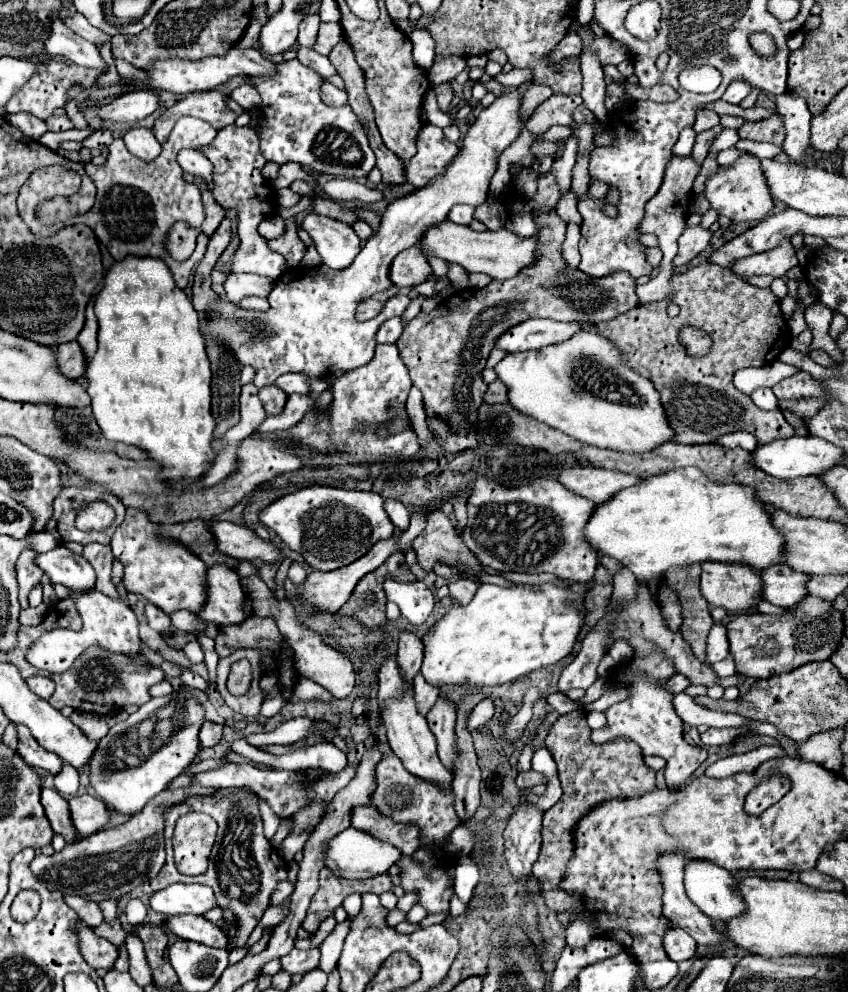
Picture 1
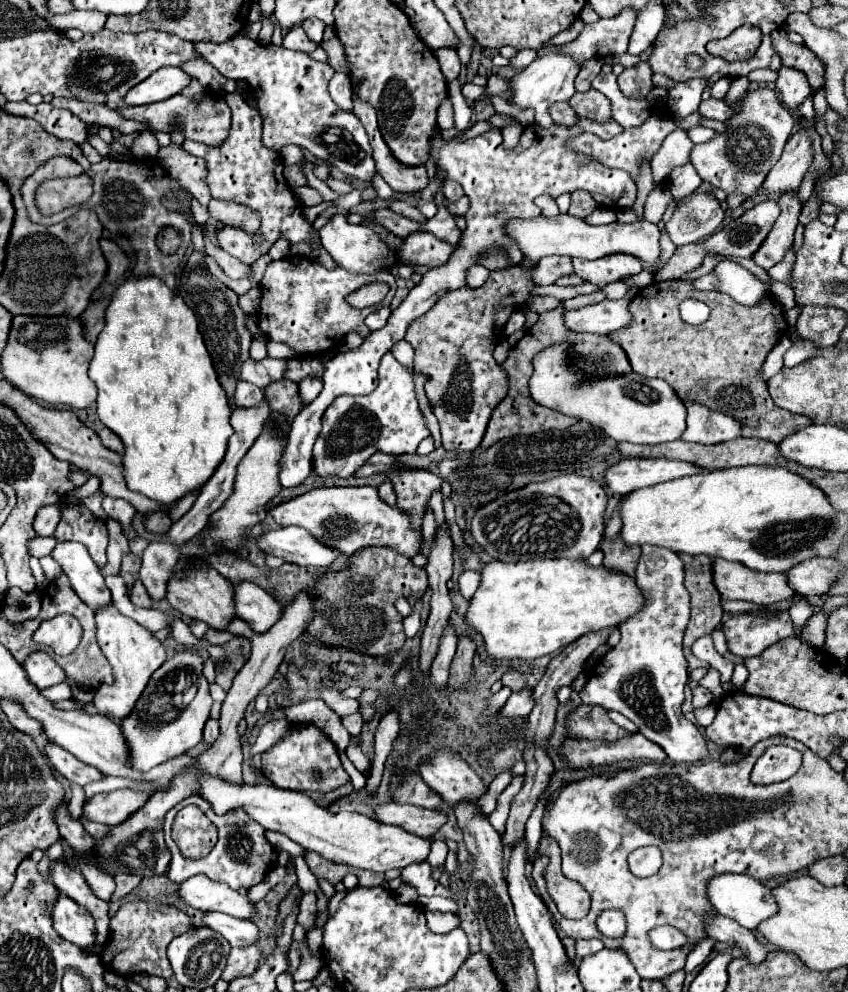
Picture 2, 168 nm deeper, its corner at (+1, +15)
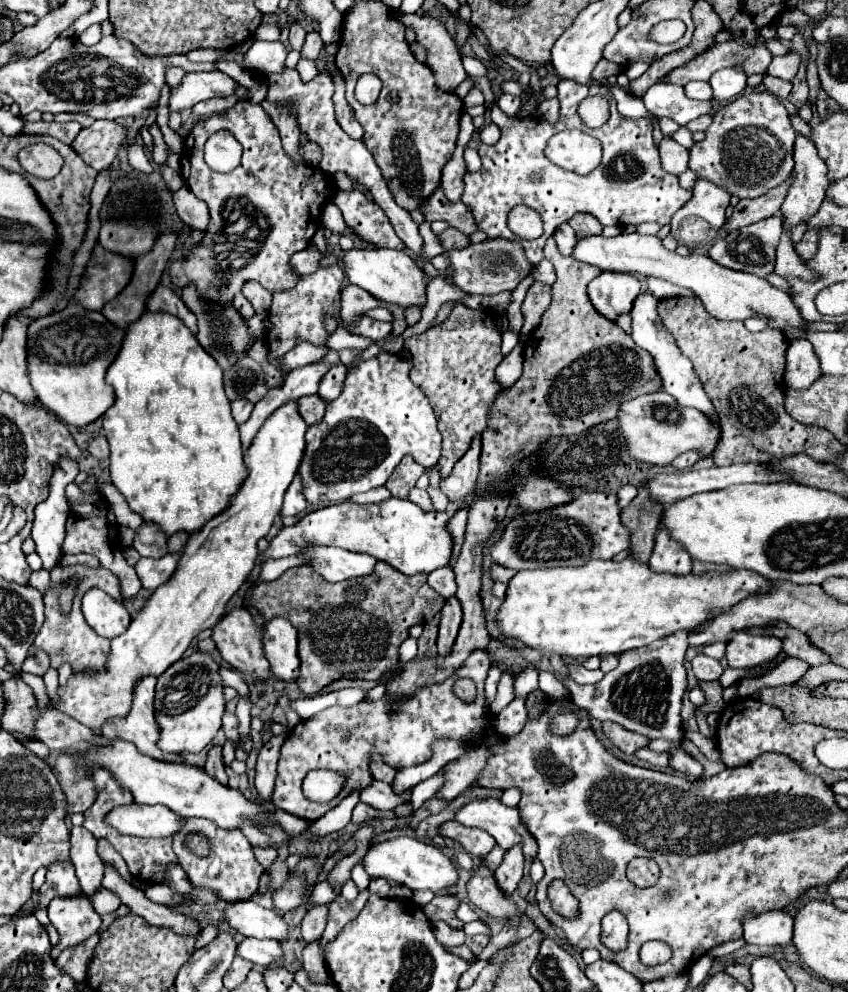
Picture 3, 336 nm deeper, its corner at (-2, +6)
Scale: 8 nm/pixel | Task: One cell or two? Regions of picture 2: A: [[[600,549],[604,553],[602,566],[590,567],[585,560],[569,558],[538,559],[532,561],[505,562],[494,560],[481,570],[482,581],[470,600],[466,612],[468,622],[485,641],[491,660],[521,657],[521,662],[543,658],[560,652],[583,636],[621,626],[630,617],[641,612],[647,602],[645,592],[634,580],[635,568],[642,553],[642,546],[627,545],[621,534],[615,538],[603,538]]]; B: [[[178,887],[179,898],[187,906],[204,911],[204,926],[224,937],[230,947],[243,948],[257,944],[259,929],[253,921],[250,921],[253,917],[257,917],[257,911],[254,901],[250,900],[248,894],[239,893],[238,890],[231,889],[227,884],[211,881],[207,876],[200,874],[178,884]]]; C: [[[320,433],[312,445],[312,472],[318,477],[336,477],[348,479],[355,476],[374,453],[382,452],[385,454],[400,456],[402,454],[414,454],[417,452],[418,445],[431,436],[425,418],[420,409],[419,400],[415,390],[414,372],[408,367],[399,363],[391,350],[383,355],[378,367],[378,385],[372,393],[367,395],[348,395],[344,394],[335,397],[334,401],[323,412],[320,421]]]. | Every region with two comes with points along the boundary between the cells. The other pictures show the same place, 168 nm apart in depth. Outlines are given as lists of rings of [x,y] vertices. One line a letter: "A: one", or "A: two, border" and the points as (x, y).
A: two, border (602, 566), (621, 570), (633, 577)
B: two, border (205, 912), (224, 912), (228, 915), (249, 920)
C: one

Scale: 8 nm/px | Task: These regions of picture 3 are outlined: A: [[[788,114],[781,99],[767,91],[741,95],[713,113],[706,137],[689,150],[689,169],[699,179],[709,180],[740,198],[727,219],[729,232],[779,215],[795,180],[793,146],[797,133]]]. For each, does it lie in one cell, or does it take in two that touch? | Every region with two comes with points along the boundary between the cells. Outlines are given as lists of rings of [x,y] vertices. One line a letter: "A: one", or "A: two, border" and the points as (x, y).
A: two, border (792, 173), (766, 193), (757, 197), (740, 199)

